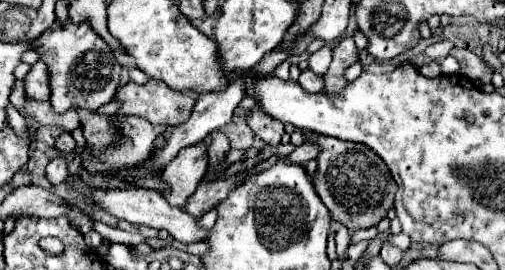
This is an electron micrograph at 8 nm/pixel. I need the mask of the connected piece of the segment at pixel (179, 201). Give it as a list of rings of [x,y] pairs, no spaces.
[[[198,143],[192,147],[184,147],[168,167],[164,167],[164,181],[170,185],[168,193],[162,193],[168,203],[172,205],[184,205],[184,199],[188,199],[202,177],[208,171],[208,145]]]

